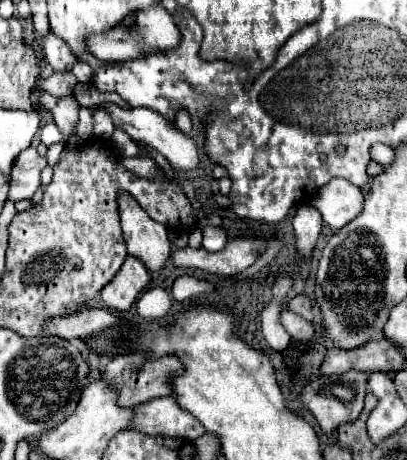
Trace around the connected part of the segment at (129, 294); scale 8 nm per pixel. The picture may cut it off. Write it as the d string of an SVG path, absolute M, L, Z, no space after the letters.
M128 255L114 279L100 291L106 307L114 311L128 311L138 293L150 283L150 275L140 259Z

